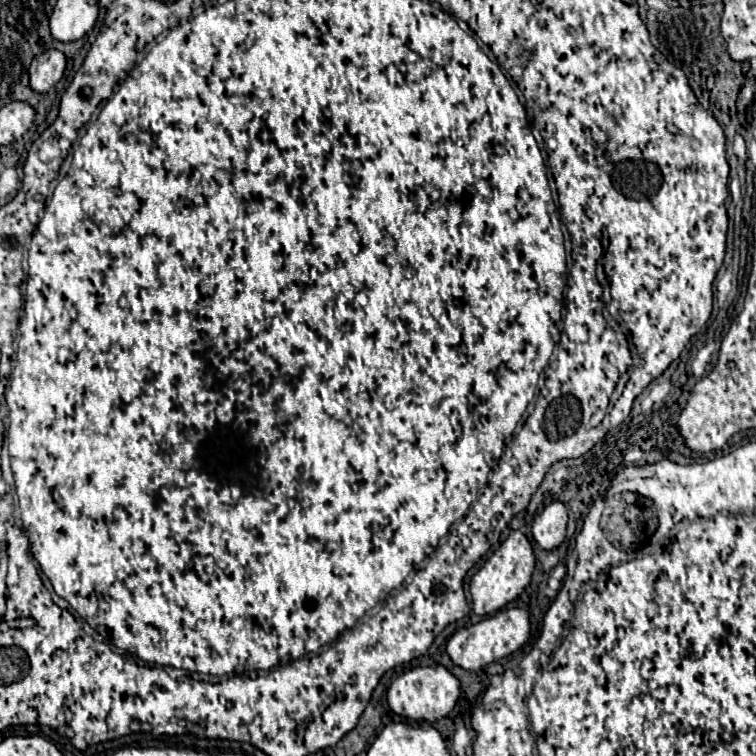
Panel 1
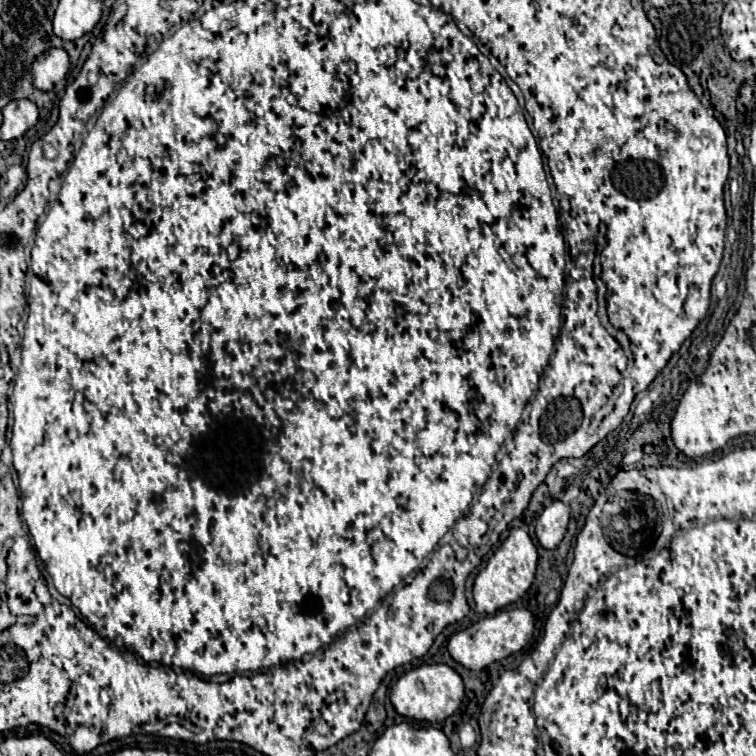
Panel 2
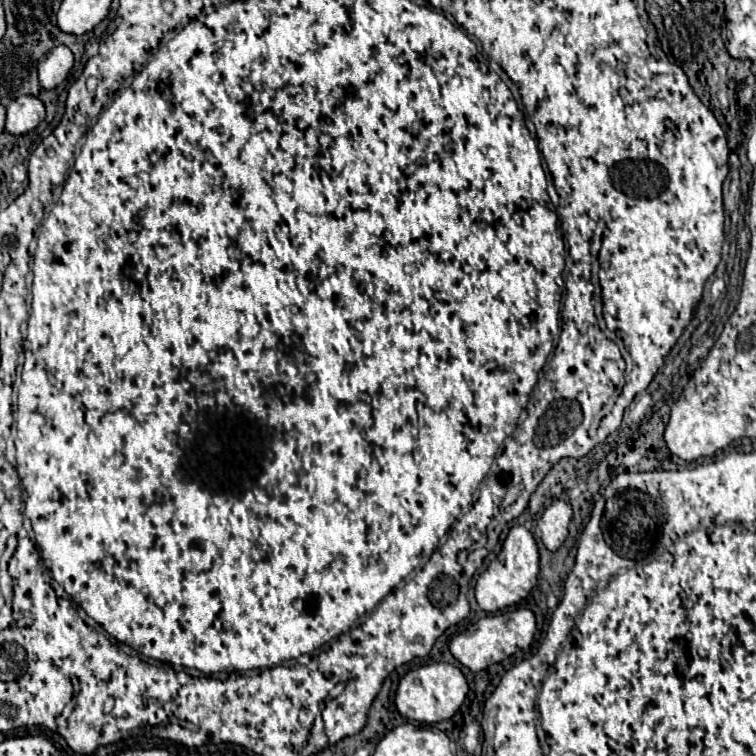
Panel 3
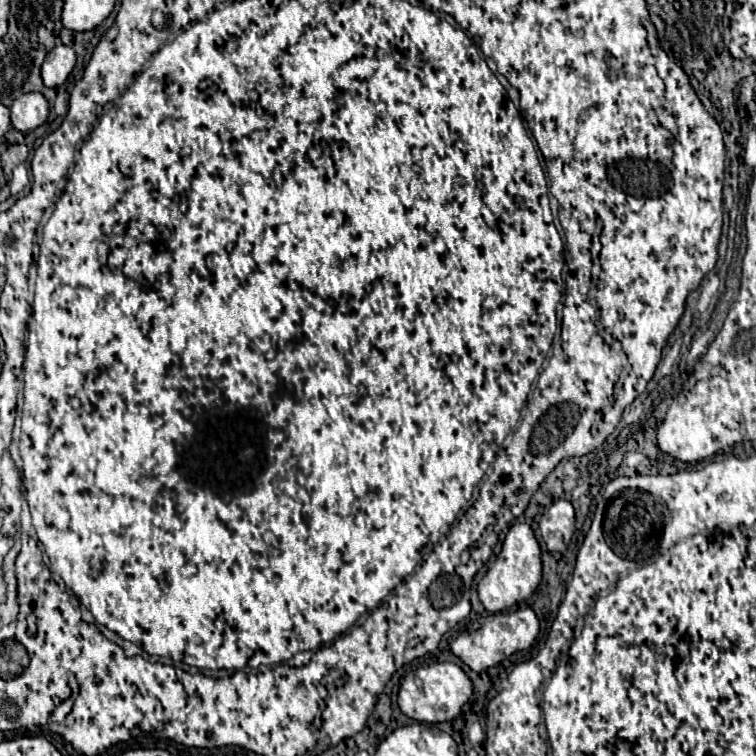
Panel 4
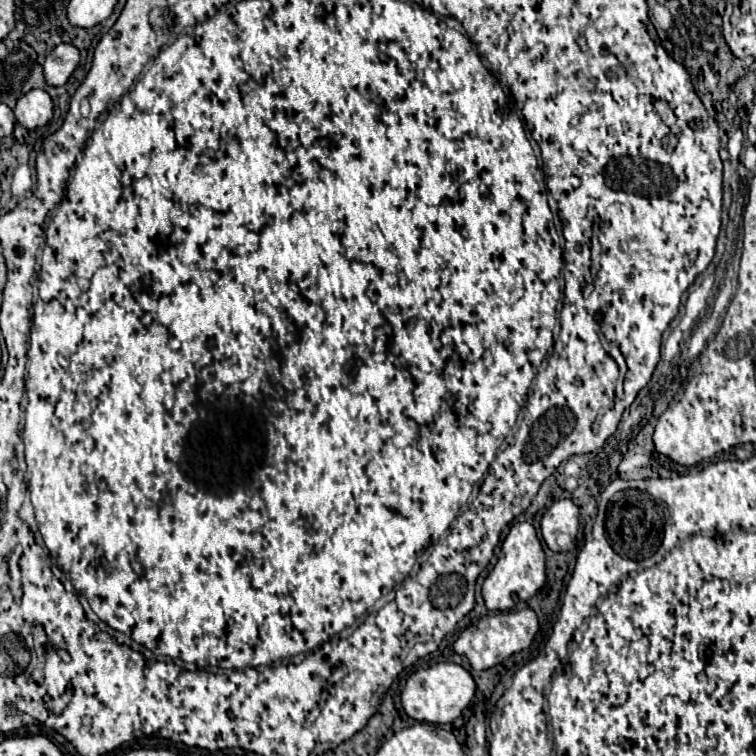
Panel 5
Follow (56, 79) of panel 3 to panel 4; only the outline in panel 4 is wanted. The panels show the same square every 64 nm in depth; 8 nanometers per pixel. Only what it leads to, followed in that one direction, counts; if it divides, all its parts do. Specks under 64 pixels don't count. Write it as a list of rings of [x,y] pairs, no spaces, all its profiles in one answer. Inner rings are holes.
[[[56,46],[46,54],[46,60],[42,64],[42,80],[44,86],[48,88],[56,88],[60,84],[64,84],[64,80],[68,78],[68,74],[74,70],[76,64],[76,54],[70,46]]]

